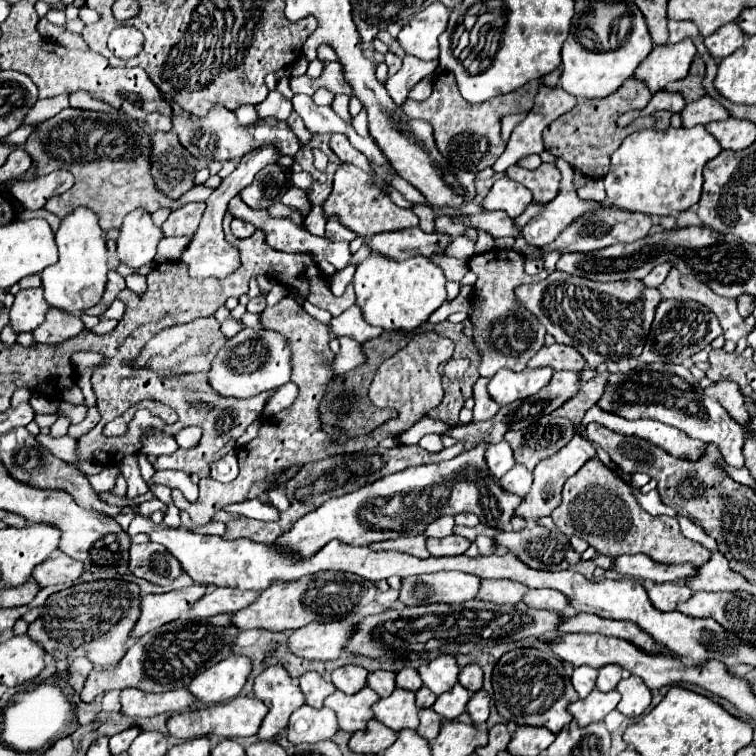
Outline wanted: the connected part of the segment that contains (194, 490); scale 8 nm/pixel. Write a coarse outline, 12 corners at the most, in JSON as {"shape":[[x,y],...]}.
{"shape":[[156,471],[154,483],[180,489],[188,501],[198,497],[198,485],[182,471]]}

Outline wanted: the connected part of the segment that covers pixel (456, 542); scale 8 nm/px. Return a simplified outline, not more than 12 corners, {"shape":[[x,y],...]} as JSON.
{"shape":[[462,535],[428,539],[430,555],[462,555],[470,541]]}

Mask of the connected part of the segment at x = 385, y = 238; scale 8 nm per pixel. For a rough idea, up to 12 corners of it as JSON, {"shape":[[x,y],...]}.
{"shape":[[420,227],[366,239],[372,251],[404,261],[444,253],[446,233]]}

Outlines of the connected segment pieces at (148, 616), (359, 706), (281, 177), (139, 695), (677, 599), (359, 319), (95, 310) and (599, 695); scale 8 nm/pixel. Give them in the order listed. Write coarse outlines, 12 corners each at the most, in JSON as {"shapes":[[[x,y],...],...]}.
{"shapes":[[[208,585],[144,595],[132,637],[184,617]],[[370,687],[354,695],[334,691],[324,707],[340,729],[356,733],[372,719],[378,699]],[[266,165],[240,191],[252,209],[268,209],[288,191],[284,167]],[[122,689],[122,713],[178,713],[196,697],[188,689],[146,693]],[[680,583],[648,589],[656,609],[670,611],[688,601],[694,591]],[[356,305],[334,317],[330,331],[366,343],[382,333]],[[108,273],[106,291],[100,303],[86,309],[90,315],[102,315],[126,287],[124,277]],[[594,689],[568,711],[580,727],[602,721],[620,701],[618,691]]]}

